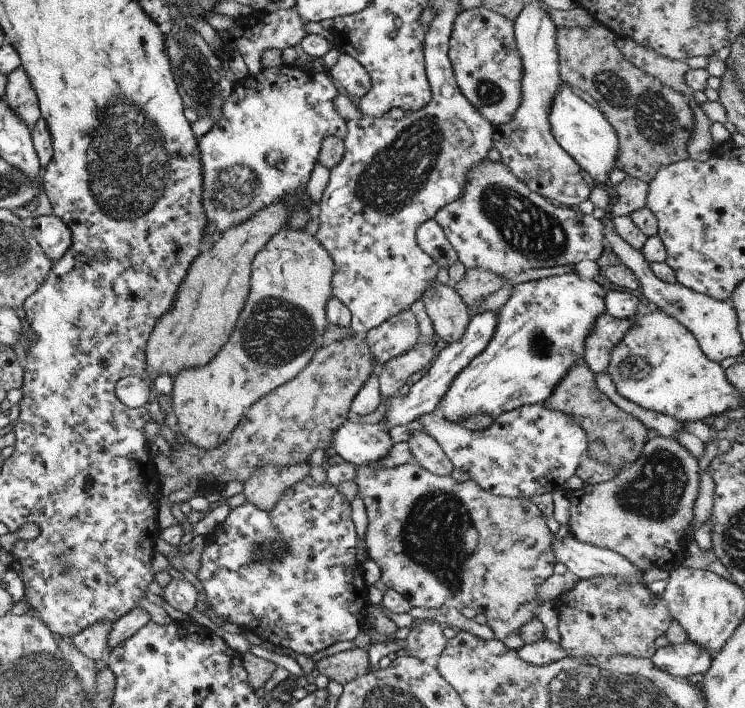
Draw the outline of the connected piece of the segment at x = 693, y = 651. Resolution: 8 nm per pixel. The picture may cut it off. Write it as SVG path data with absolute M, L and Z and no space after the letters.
M685 641L658 649L650 660L659 670L688 678L695 674L704 675L710 669L713 656L695 643Z

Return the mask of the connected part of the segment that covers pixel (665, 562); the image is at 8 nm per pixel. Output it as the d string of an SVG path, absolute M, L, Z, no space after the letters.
M660 437L649 440L640 457L617 471L617 476L601 484L585 484L580 490L565 490L570 504L570 534L582 543L603 547L626 558L642 573L659 568L670 573L683 565L687 554L687 528L693 520L694 504L699 496L699 462L676 439Z

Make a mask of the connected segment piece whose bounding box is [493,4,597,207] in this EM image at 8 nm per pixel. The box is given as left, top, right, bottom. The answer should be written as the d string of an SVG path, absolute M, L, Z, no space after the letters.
M526 5L514 22L517 50L523 65L521 104L510 122L493 128L493 146L510 173L531 192L566 207L580 206L597 183L558 145L550 129L550 106L563 81L559 74L557 27L546 13L546 7Z

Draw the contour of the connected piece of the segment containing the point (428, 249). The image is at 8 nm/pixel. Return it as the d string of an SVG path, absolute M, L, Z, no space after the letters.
M429 219L418 228L417 242L422 251L440 267L448 268L458 260L456 250L450 245L444 230L435 219Z

